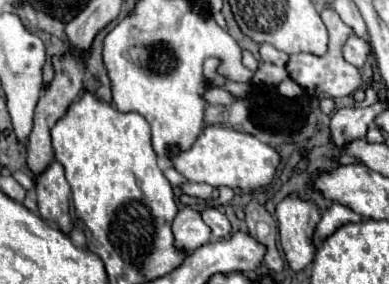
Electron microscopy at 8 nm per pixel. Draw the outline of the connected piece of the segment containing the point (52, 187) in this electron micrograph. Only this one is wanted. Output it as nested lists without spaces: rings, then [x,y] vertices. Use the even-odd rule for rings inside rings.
[[[55,161],[43,175],[35,181],[37,189],[37,207],[43,219],[57,223],[57,227],[69,235],[73,221],[69,215],[69,183],[65,179],[63,167]]]

